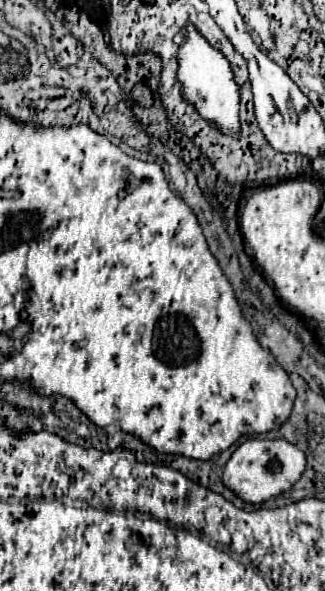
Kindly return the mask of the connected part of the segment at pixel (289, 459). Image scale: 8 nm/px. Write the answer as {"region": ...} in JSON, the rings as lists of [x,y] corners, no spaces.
{"region":[[[248,439],[232,453],[222,471],[222,483],[246,503],[262,503],[288,491],[304,473],[304,453],[286,439]]]}

